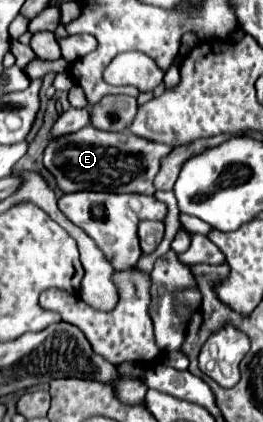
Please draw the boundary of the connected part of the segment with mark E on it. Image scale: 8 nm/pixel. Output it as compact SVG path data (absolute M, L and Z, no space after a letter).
M93 125L83 127L77 133L49 137L45 147L45 167L55 175L57 185L63 193L75 191L113 191L113 193L145 193L153 195L153 179L161 169L163 159L171 153L169 145L141 139L133 133L109 133L95 129Z

